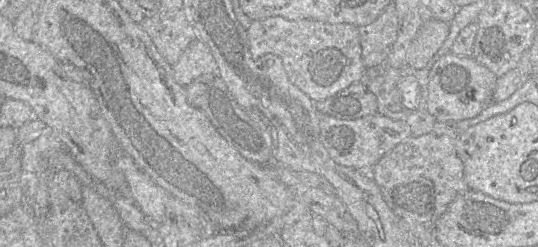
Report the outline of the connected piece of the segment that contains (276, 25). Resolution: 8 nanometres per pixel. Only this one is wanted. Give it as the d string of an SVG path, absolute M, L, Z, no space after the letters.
M272 16L261 20L252 20L247 29L248 45L254 60L266 54L281 58L289 80L304 92L313 102L329 98L357 82L364 82L366 67L361 58L359 28L352 24L330 24L312 19L287 20Z

